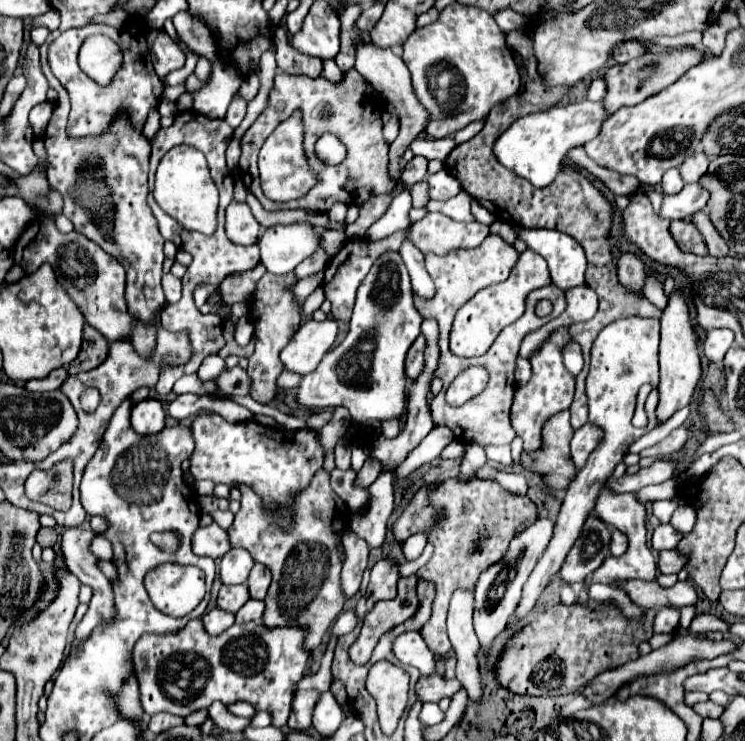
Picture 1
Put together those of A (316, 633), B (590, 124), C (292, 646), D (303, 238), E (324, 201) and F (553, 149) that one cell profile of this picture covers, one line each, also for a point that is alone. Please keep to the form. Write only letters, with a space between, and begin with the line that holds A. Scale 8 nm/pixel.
A
B F
C
D
E

